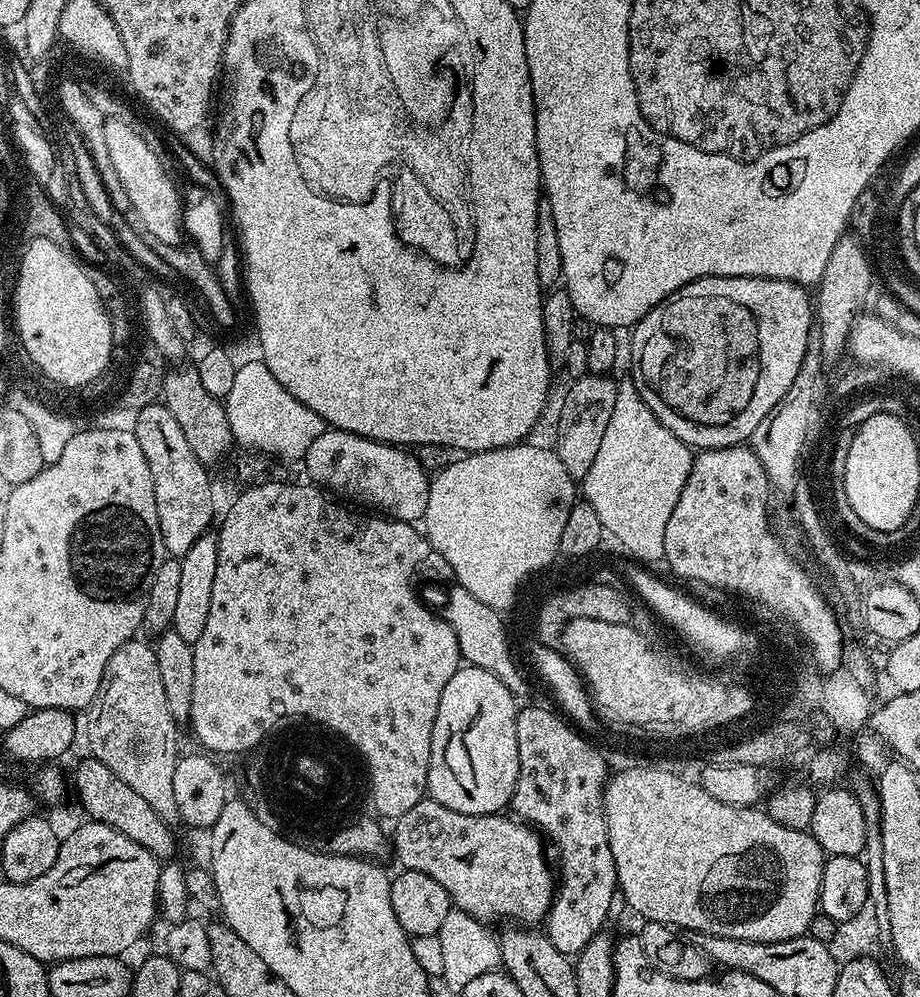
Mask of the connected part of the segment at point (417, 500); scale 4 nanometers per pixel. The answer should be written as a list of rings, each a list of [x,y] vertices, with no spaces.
[[[329,427],[306,450],[302,465],[308,471],[307,479],[313,485],[327,490],[333,497],[345,501],[357,500],[368,507],[365,509],[379,510],[394,520],[423,521],[430,473],[420,465],[411,451],[403,447],[382,444],[379,440],[368,440],[353,432]]]

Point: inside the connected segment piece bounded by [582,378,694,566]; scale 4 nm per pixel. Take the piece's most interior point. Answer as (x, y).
(637, 477)

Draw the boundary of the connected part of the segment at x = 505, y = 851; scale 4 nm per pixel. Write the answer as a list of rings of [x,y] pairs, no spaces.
[[[431,798],[420,800],[418,806],[410,806],[410,810],[406,810],[406,814],[402,814],[395,824],[396,833],[392,836],[392,844],[400,859],[399,867],[430,874],[434,882],[446,886],[453,905],[460,911],[481,922],[512,920],[508,922],[520,926],[536,926],[539,920],[541,923],[547,917],[554,899],[554,872],[548,869],[544,861],[545,841],[536,828],[508,814],[467,816]]]

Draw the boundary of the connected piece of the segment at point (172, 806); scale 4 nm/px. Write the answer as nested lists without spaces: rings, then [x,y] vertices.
[[[140,638],[128,640],[114,652],[103,671],[99,692],[89,705],[86,724],[86,738],[89,752],[93,759],[109,766],[114,774],[157,811],[158,816],[166,821],[169,827],[175,827],[181,819],[178,804],[174,795],[174,766],[180,757],[178,750],[178,723],[170,713],[161,681],[155,649],[140,641]]]

